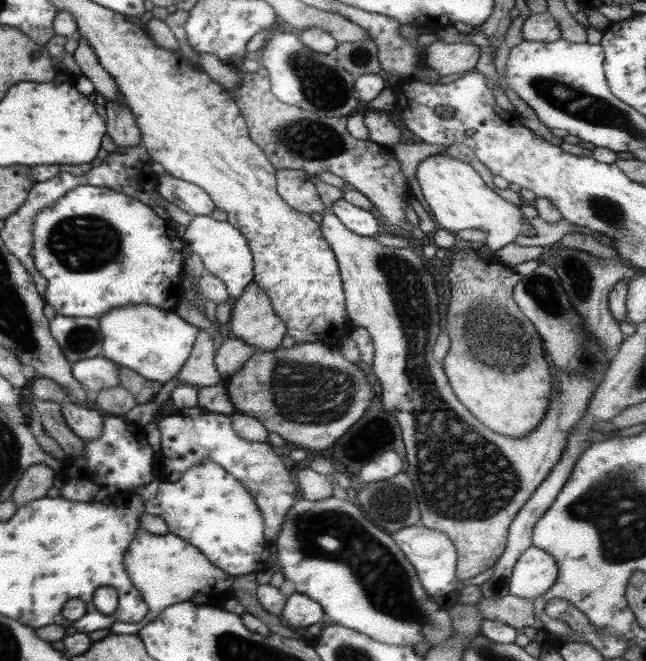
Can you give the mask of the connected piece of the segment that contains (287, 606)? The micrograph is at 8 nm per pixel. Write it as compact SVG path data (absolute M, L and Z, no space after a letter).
M294 592L286 598L279 617L285 624L291 624L293 628L311 626L323 618L323 610L319 607L319 603Z

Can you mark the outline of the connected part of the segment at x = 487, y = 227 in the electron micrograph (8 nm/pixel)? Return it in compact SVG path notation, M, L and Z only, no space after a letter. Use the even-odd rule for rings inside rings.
M433 155L422 160L416 169L415 178L421 194L431 208L440 229L454 233L479 228L487 234L488 252L494 252L503 248L506 243L514 242L515 236L525 229L519 207L492 192L477 172L462 161Z

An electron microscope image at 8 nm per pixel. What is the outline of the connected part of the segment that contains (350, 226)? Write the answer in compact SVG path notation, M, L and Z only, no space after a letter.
M342 199L331 204L329 209L339 219L347 230L358 234L359 236L372 238L377 234L377 220L369 212L356 208Z

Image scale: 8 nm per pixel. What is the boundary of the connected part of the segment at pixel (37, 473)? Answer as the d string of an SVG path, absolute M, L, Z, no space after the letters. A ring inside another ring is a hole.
M33 464L25 469L19 482L11 492L10 499L15 506L26 505L39 497L45 497L45 492L52 487L54 477L57 477L51 468L45 464Z

